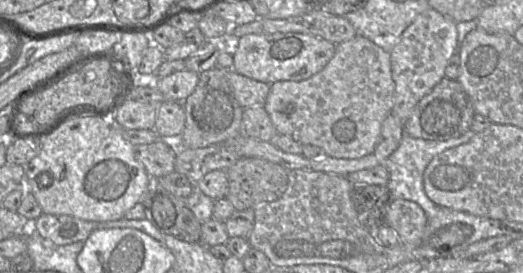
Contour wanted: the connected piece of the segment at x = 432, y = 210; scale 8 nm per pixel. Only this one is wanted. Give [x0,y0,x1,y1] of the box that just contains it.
[381,128,476,218]

